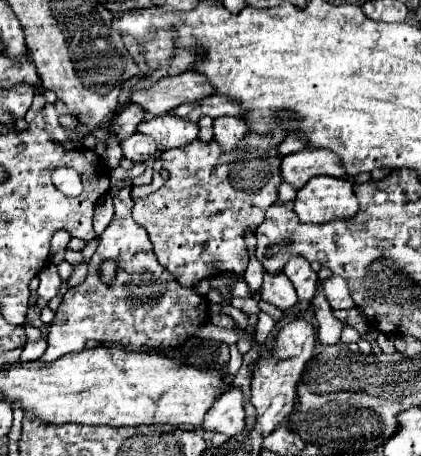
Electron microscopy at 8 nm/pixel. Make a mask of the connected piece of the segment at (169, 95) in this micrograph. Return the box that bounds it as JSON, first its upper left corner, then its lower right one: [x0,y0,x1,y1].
[131,72,213,116]

